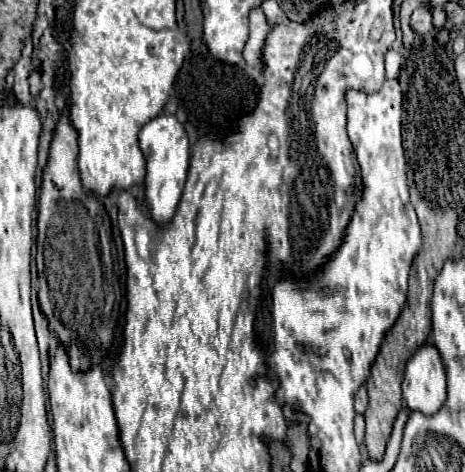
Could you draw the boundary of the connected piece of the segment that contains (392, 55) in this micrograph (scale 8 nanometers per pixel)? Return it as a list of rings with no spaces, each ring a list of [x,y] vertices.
[[[388,50],[386,52],[386,78],[398,78],[400,76],[400,66],[402,66],[402,58],[396,50]]]

